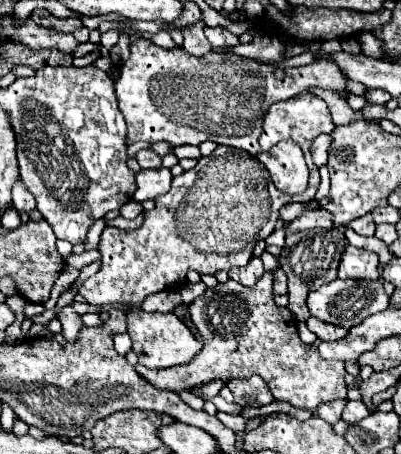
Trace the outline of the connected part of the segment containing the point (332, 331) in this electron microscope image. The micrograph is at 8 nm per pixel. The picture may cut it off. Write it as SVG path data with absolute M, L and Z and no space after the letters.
M308 318L306 320L306 326L310 332L314 332L320 340L340 340L344 338L344 334L348 334L348 330L344 328L338 328L334 324L328 324L328 322L320 322L316 318Z

